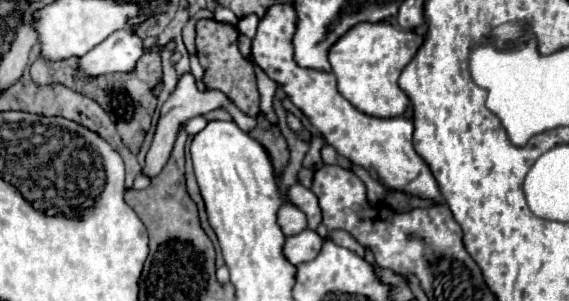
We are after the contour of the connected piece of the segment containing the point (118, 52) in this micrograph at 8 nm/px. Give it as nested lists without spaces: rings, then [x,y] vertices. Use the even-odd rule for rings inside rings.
[[[128,28],[114,32],[102,44],[82,56],[80,68],[88,76],[100,76],[106,72],[130,72],[144,52],[144,44],[138,32]]]

